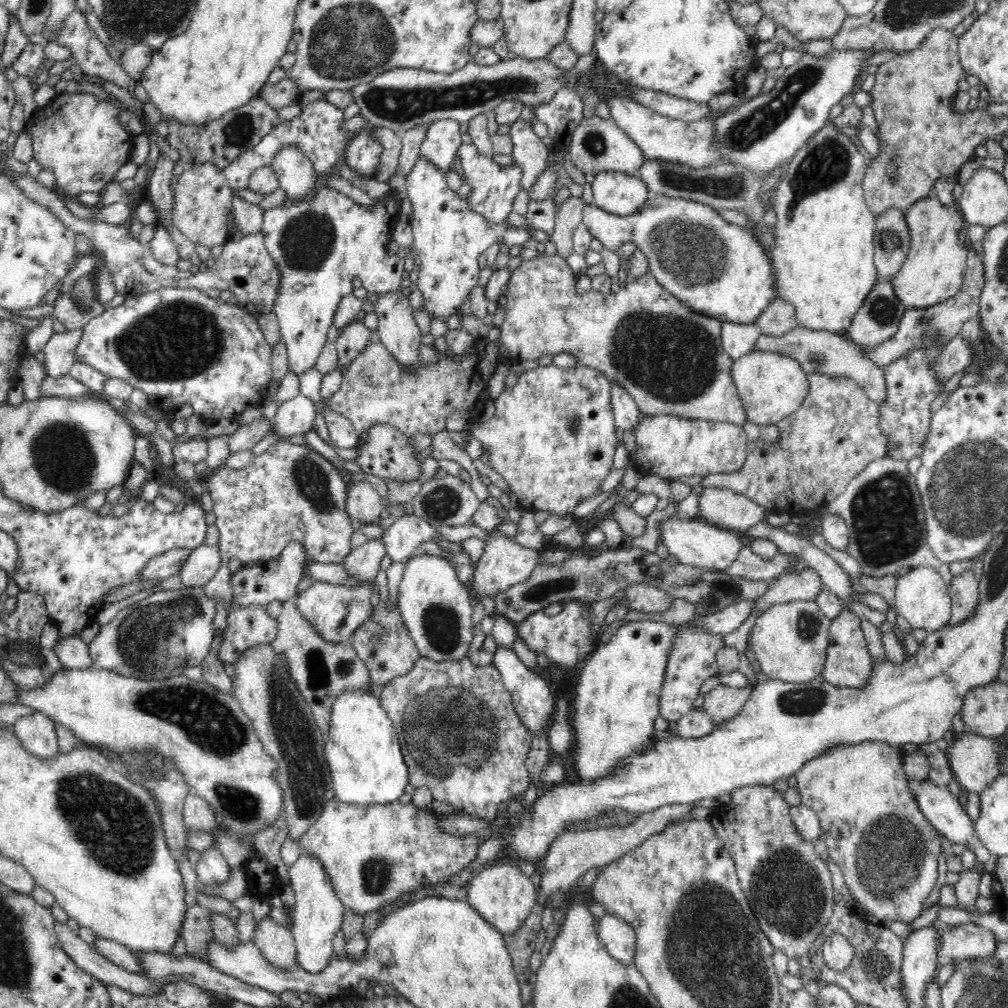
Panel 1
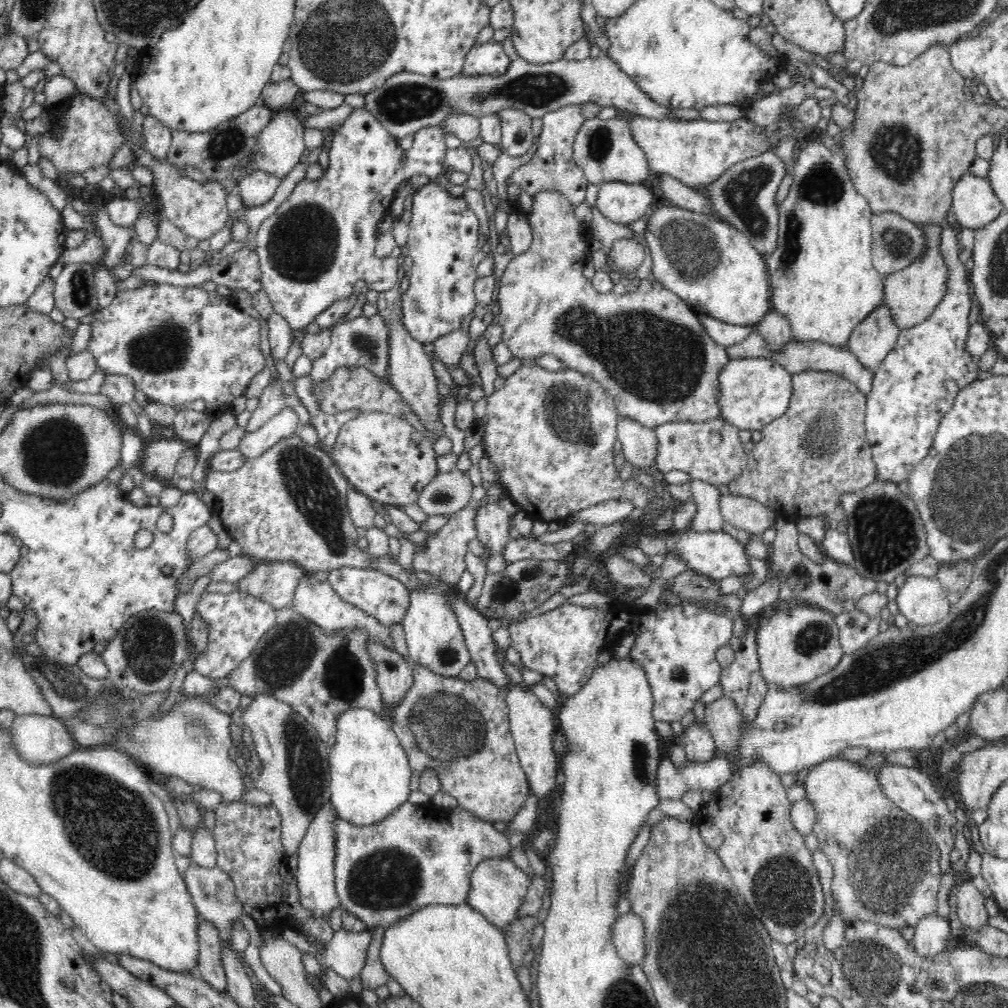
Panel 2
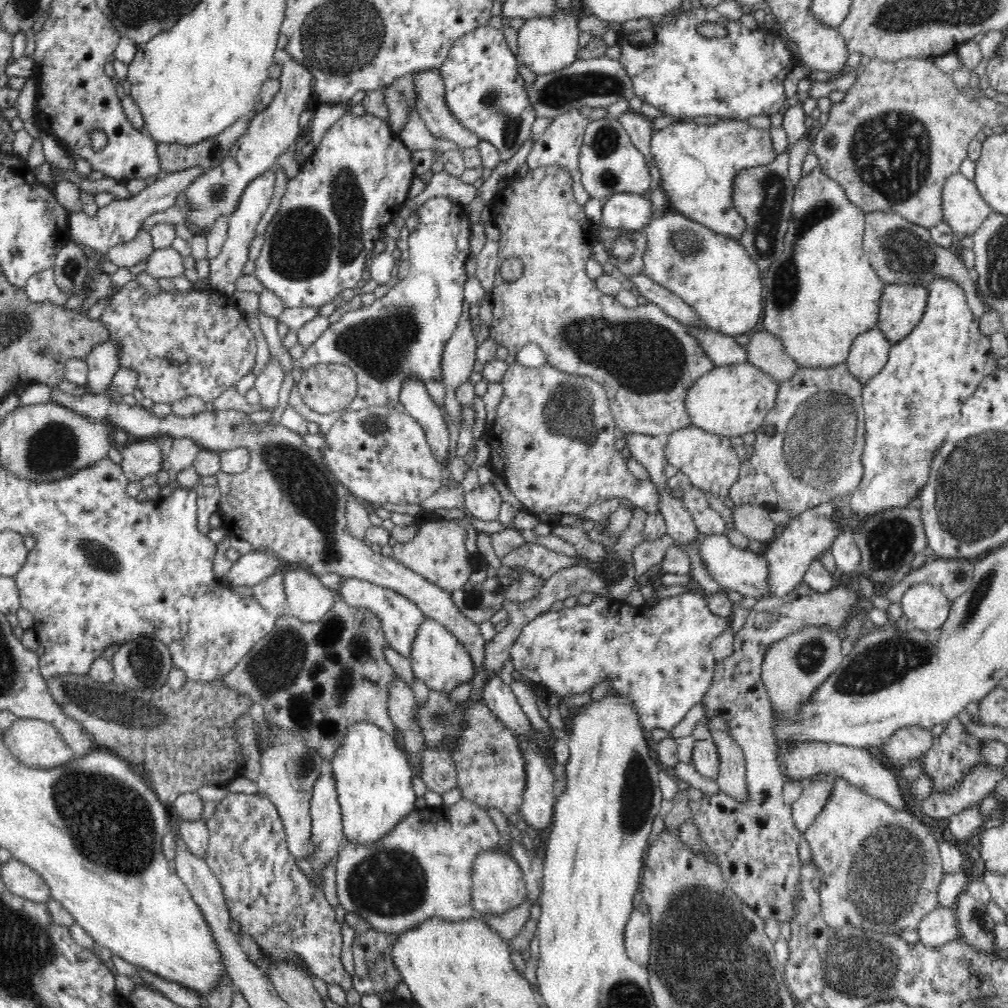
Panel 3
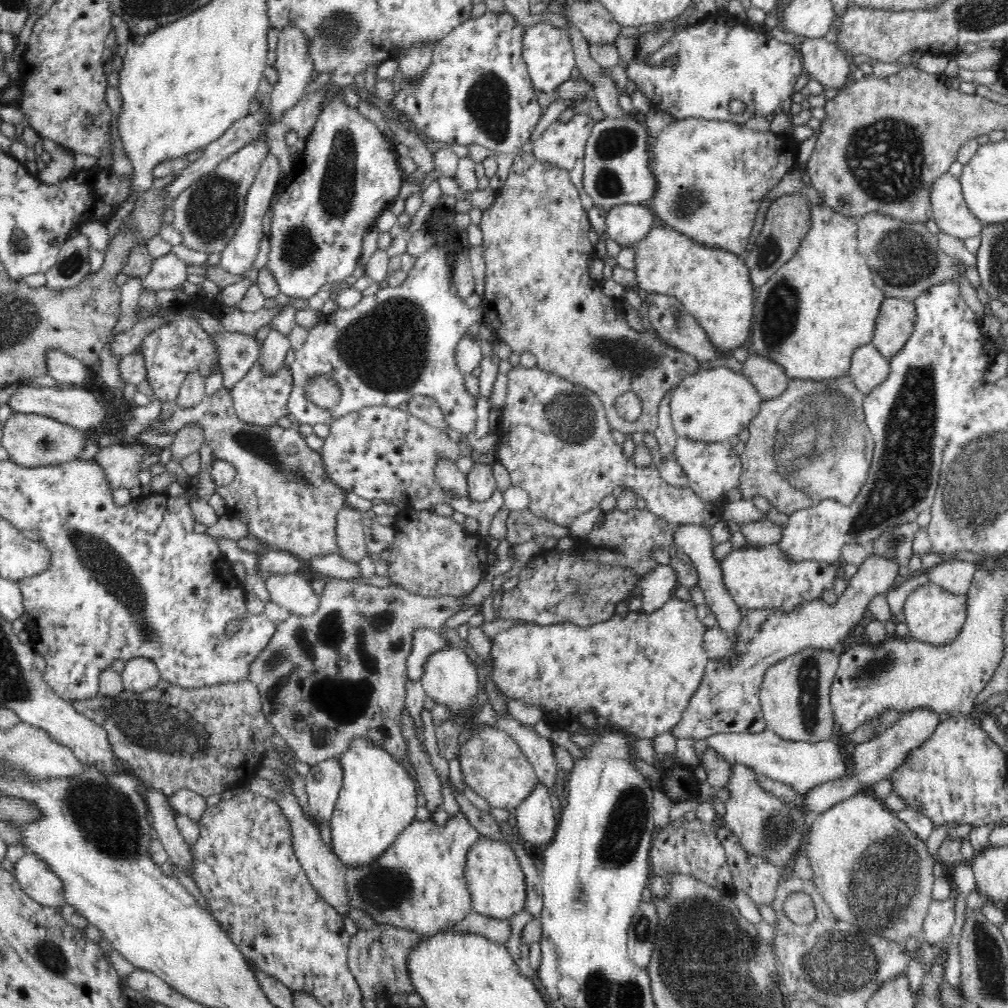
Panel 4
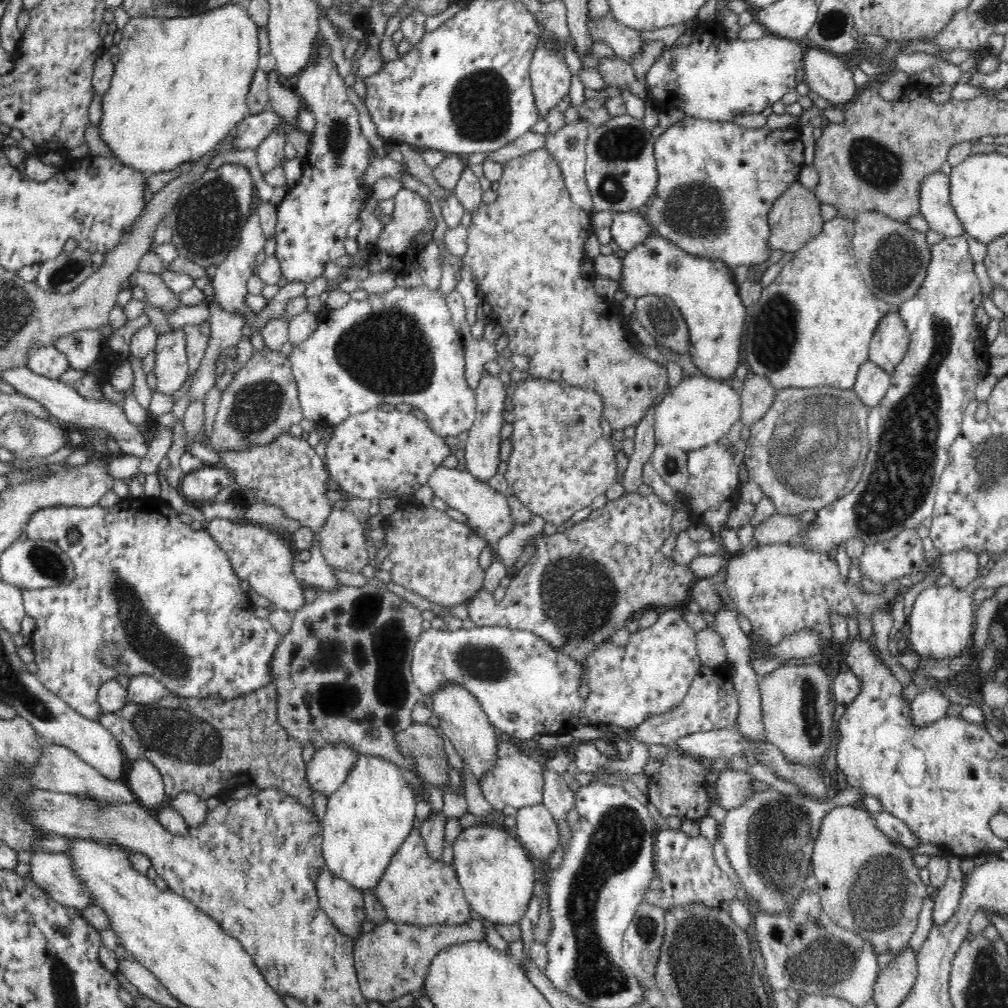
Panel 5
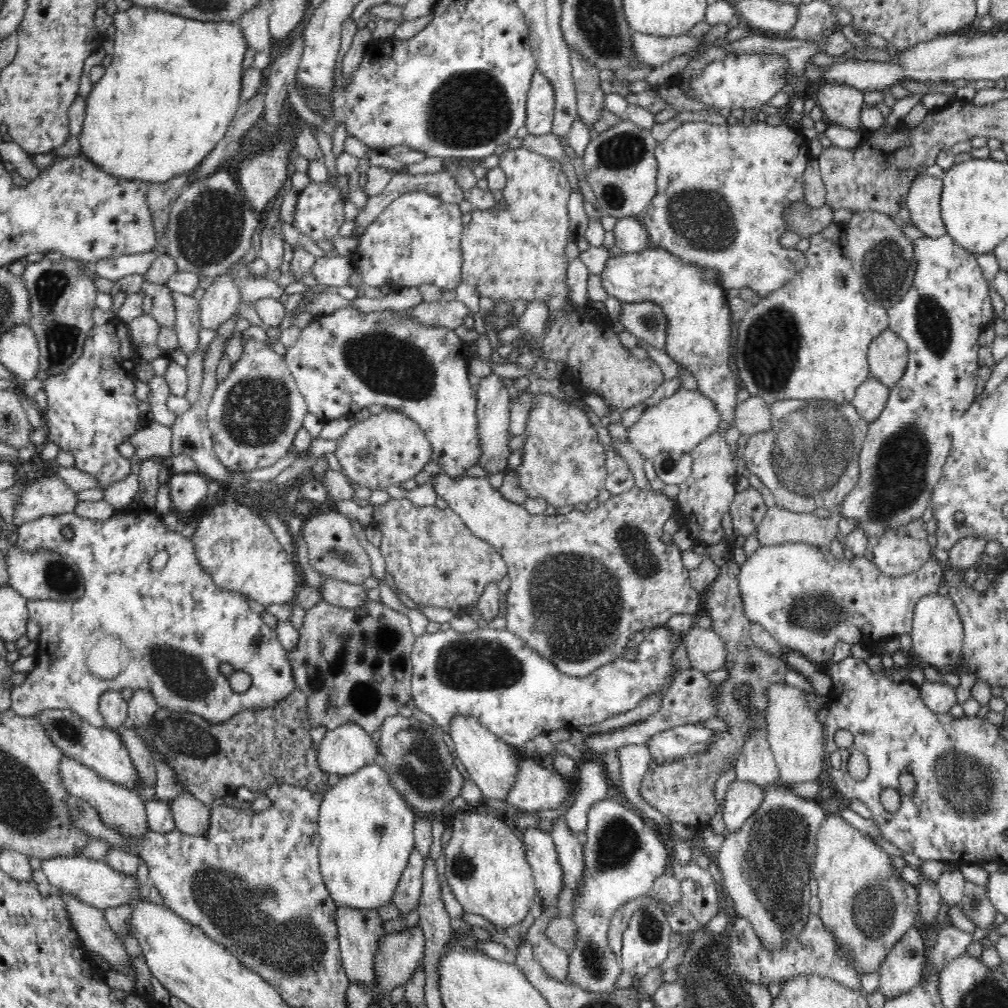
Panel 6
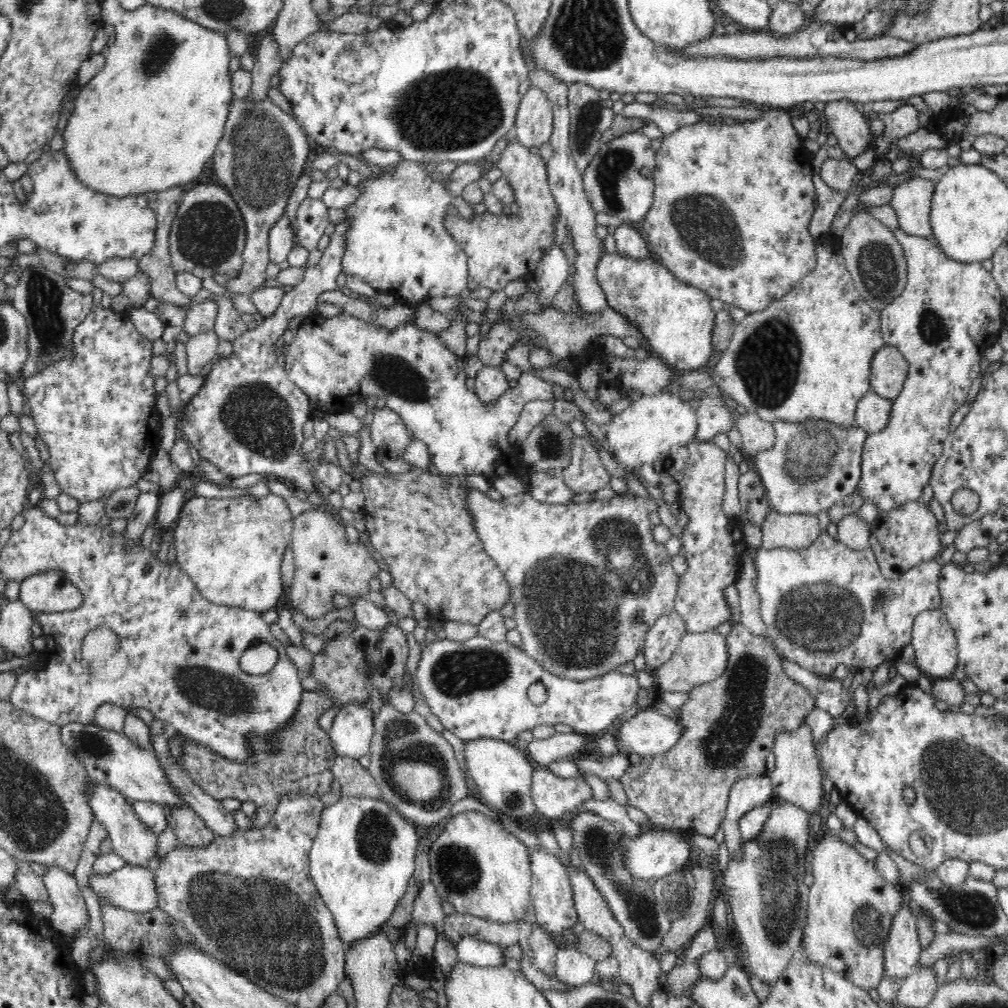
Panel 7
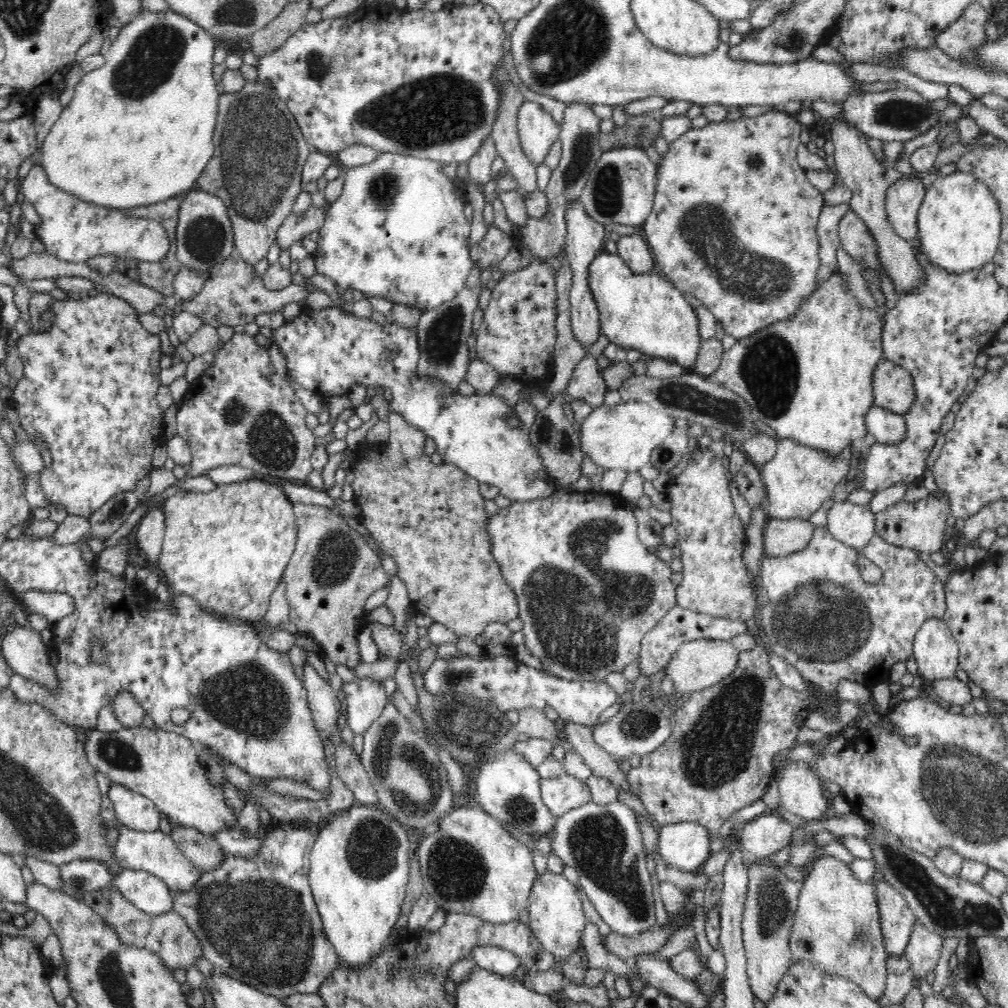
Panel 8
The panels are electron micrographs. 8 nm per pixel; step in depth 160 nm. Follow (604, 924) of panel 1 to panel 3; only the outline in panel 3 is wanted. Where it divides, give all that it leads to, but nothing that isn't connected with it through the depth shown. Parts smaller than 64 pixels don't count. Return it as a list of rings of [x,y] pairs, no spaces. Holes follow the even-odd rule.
[[[634,909],[624,931],[624,944],[630,960],[646,965],[651,952],[651,920],[648,910]]]

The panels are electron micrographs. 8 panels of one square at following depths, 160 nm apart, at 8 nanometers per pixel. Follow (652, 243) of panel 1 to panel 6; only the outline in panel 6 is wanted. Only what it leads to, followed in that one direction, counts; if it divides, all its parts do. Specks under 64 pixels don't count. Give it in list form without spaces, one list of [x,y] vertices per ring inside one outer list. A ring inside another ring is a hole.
[[[652,246],[646,247],[639,253],[618,252],[614,257],[608,258],[604,270],[602,270],[602,285],[610,297],[616,297],[624,303],[654,302],[667,319],[666,353],[679,365],[687,368],[698,383],[698,391],[710,398],[712,405],[721,415],[721,424],[718,433],[728,430],[735,423],[735,412],[738,400],[736,394],[739,391],[738,375],[730,368],[732,358],[731,342],[731,313],[727,304],[725,290],[719,285],[718,274],[712,269],[702,269],[688,264],[674,254],[664,249]]]

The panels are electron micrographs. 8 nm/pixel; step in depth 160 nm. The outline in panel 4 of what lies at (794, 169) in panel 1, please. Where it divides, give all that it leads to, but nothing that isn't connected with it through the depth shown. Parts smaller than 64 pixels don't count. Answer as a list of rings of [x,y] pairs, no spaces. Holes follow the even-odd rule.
[[[824,200],[820,203],[808,202],[807,209],[809,210],[809,221],[811,227],[808,232],[802,237],[797,251],[794,256],[785,262],[776,273],[763,286],[756,289],[755,306],[753,309],[753,320],[751,321],[752,330],[752,348],[755,354],[764,356],[769,360],[782,365],[782,369],[786,371],[786,377],[790,379],[810,379],[811,381],[821,381],[826,379],[834,379],[849,374],[850,363],[852,356],[858,348],[862,348],[871,344],[873,340],[873,332],[877,324],[877,319],[881,310],[882,302],[885,300],[885,295],[882,290],[879,290],[873,282],[872,271],[866,262],[866,259],[861,256],[857,250],[857,223],[854,218],[845,217],[832,207],[828,207]]]

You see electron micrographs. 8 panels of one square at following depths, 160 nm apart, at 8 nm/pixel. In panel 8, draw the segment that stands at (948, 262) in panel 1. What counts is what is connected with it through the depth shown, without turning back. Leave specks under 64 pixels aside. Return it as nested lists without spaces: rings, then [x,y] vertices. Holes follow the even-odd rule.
[[[883,358],[874,369],[872,386],[876,406],[903,416],[912,408],[915,388],[904,367]]]

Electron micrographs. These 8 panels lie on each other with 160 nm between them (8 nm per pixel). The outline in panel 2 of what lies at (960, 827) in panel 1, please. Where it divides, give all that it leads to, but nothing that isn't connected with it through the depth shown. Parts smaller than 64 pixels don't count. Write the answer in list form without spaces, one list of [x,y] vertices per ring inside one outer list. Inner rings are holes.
[[[884,765],[879,769],[879,782],[886,797],[898,806],[898,809],[910,814],[910,817],[918,821],[926,828],[927,833],[934,838],[934,843],[940,849],[939,865],[942,867],[942,877],[948,874],[950,867],[950,850],[954,849],[955,837],[952,827],[957,823],[954,813],[948,810],[948,806],[938,789],[937,782],[927,773],[916,769],[899,765]]]

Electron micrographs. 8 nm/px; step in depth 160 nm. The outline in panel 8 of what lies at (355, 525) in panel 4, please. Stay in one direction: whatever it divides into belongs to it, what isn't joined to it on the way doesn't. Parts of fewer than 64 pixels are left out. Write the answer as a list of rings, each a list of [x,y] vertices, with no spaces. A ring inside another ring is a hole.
[[[293,502],[293,511],[297,524],[297,541],[282,578],[286,583],[284,597],[290,609],[289,617],[298,632],[314,638],[328,656],[330,665],[344,664],[354,669],[360,662],[356,639],[360,630],[366,626],[365,602],[376,590],[387,586],[390,576],[382,569],[382,561],[378,554],[366,545],[364,537],[352,529],[342,517],[338,517],[325,506],[299,502]]]

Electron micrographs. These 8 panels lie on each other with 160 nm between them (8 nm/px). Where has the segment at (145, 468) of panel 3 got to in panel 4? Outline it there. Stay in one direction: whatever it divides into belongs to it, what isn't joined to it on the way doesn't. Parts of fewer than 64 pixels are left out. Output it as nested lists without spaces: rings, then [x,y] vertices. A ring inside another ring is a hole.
[[[140,443],[114,444],[98,449],[92,459],[104,469],[108,485],[112,487],[112,490],[129,489],[136,485],[136,475],[140,472],[140,464],[146,460],[151,451]]]

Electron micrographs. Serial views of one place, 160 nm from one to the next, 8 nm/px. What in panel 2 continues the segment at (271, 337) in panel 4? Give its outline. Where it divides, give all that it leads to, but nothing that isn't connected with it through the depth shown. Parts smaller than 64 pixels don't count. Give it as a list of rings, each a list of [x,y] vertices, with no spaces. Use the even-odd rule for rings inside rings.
[[[272,383],[262,391],[258,406],[252,412],[252,417],[245,428],[245,433],[258,431],[268,420],[271,420],[282,412],[282,408],[286,406],[284,399],[280,396],[282,384]]]

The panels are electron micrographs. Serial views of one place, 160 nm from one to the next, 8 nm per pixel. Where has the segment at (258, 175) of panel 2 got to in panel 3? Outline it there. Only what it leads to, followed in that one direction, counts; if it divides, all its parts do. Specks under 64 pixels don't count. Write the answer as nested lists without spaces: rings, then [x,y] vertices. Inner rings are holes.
[[[272,168],[252,180],[246,186],[244,192],[242,192],[236,208],[229,216],[227,238],[221,248],[221,252],[217,257],[209,260],[209,278],[211,280],[212,291],[220,292],[227,297],[231,297],[236,291],[236,279],[241,276],[242,268],[244,268],[244,264],[249,259],[248,248],[255,234],[256,225],[260,222],[260,218],[262,218],[264,212],[266,212],[266,208],[268,208],[268,204],[272,200],[272,194],[274,194],[275,171],[276,168]]]

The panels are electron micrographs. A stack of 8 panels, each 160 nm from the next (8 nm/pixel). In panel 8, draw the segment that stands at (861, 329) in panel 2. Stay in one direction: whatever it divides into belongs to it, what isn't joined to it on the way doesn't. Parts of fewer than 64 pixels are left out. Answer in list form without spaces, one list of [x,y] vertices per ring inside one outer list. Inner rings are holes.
[[[872,406],[866,414],[867,432],[882,444],[899,443],[906,436],[906,422],[903,416],[882,409],[880,406]]]

